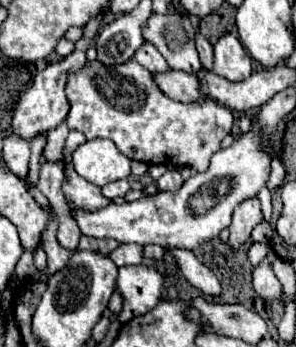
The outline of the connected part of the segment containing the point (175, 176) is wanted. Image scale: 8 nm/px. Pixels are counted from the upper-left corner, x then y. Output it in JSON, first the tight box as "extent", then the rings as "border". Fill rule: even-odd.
{"extent":[157,171,183,191],"border":[[[167,171],[159,181],[157,181],[157,189],[159,191],[177,191],[183,185],[183,177],[179,171]]]}

